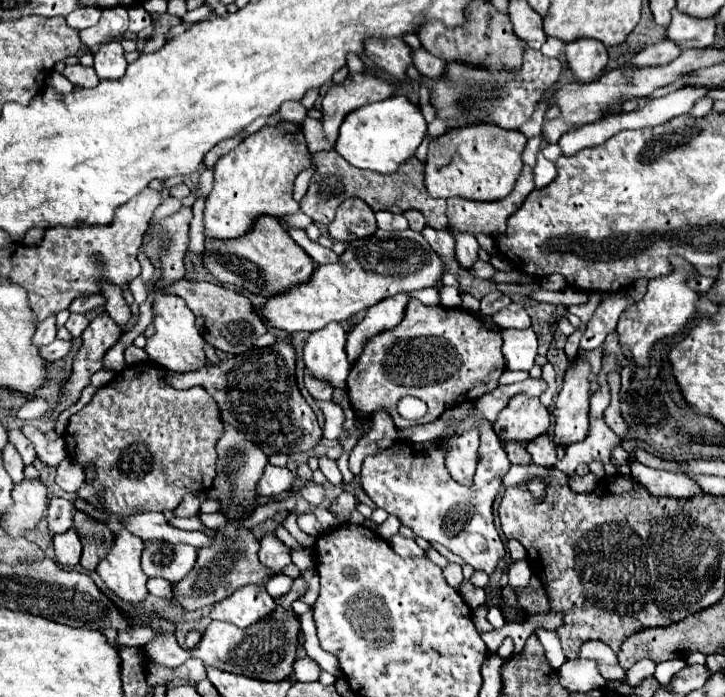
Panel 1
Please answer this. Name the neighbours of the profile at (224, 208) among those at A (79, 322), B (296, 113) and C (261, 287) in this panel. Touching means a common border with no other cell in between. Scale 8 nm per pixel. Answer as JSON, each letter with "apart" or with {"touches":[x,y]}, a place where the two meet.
{"A":"apart","B":{"touches":[292,122]},"C":{"touches":[245,233]}}

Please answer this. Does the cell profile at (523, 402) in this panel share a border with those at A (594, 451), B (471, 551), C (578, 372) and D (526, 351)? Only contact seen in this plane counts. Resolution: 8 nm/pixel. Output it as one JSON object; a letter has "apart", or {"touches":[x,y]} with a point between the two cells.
{"A":"apart","B":{"touches":[496,434]},"C":{"touches":[551,419]},"D":"apart"}

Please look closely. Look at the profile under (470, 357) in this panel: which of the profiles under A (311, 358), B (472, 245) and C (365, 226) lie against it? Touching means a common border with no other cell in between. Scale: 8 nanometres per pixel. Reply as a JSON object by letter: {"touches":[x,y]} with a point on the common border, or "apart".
{"A":{"touches":[347,377]},"B":"apart","C":"apart"}

